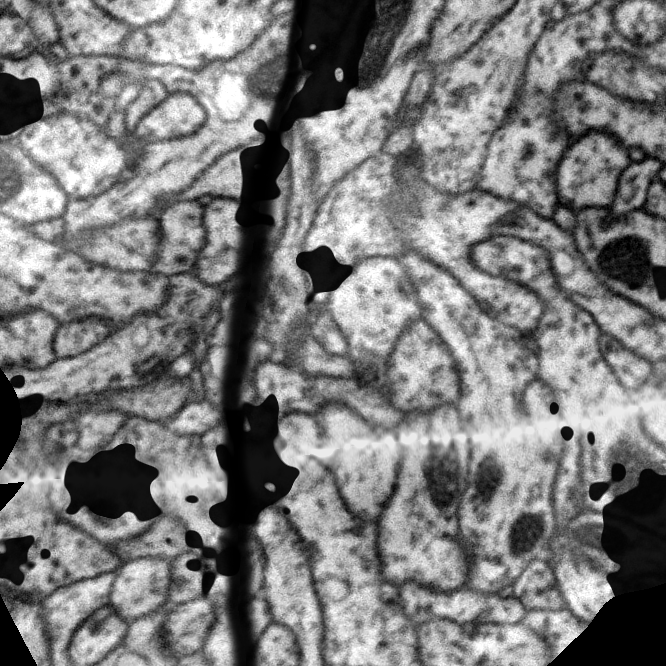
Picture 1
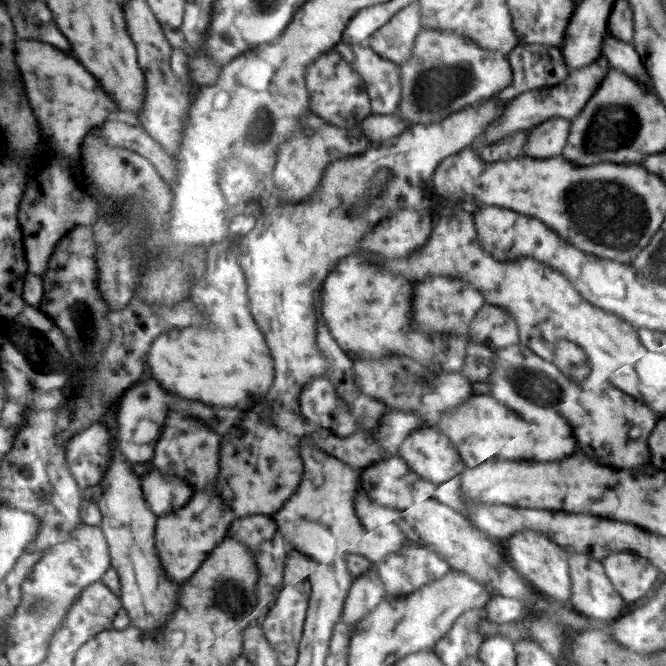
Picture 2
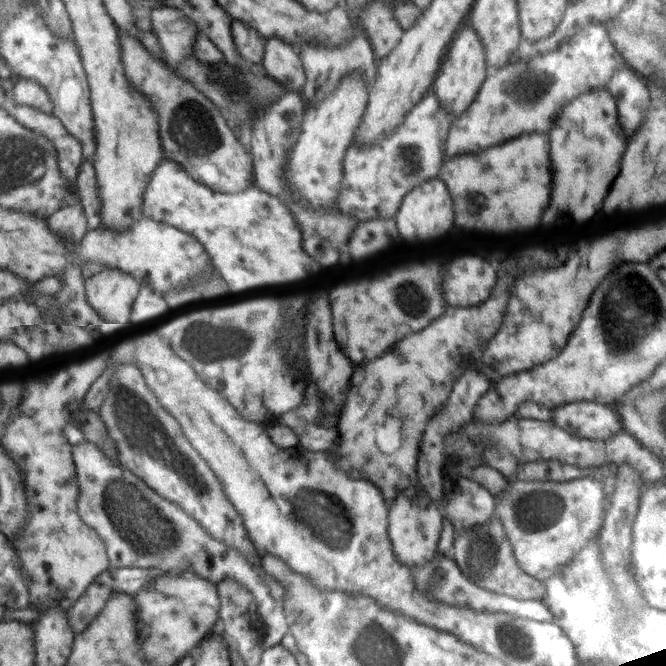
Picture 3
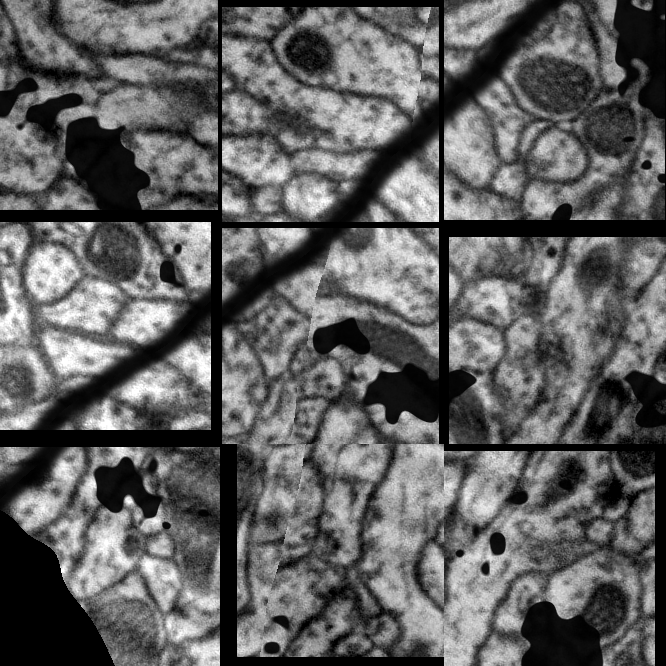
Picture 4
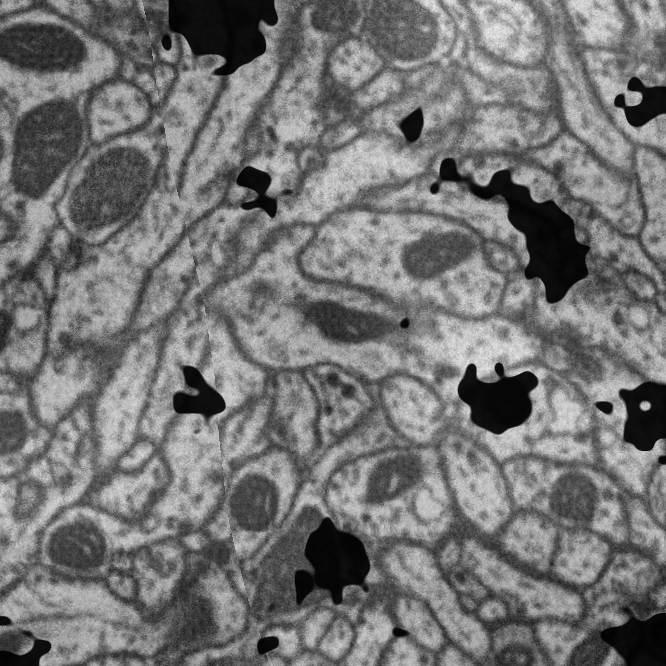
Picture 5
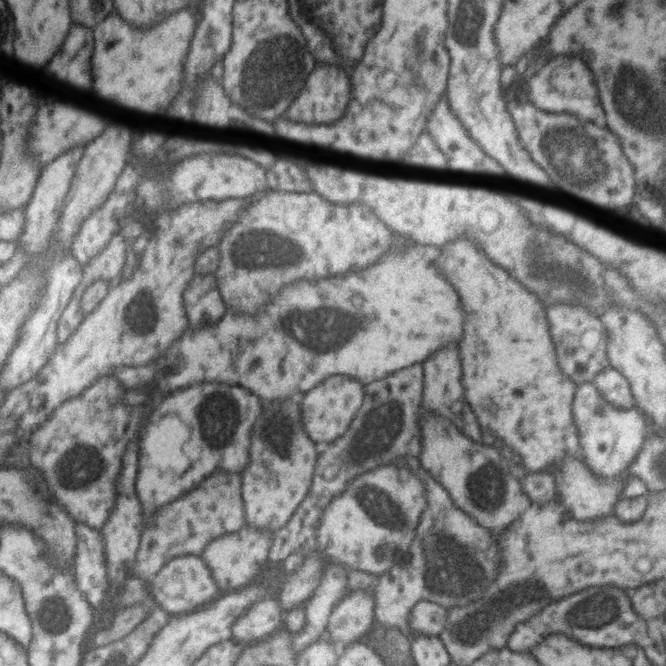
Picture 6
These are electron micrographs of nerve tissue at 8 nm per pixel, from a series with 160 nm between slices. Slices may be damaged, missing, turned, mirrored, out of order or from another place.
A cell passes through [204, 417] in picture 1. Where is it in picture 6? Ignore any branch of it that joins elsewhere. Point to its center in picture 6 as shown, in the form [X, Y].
[431, 656]

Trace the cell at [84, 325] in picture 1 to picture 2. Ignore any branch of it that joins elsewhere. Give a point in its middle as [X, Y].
[255, 647]

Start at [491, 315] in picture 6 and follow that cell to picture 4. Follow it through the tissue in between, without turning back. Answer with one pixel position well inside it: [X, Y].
[403, 515]

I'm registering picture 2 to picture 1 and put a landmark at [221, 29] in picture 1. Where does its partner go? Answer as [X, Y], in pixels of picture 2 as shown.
[23, 368]

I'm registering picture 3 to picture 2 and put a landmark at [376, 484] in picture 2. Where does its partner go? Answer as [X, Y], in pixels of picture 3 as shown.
[368, 192]

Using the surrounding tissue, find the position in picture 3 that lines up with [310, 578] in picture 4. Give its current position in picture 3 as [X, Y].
[151, 159]

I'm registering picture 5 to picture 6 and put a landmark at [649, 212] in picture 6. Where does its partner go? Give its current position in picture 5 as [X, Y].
[53, 243]

